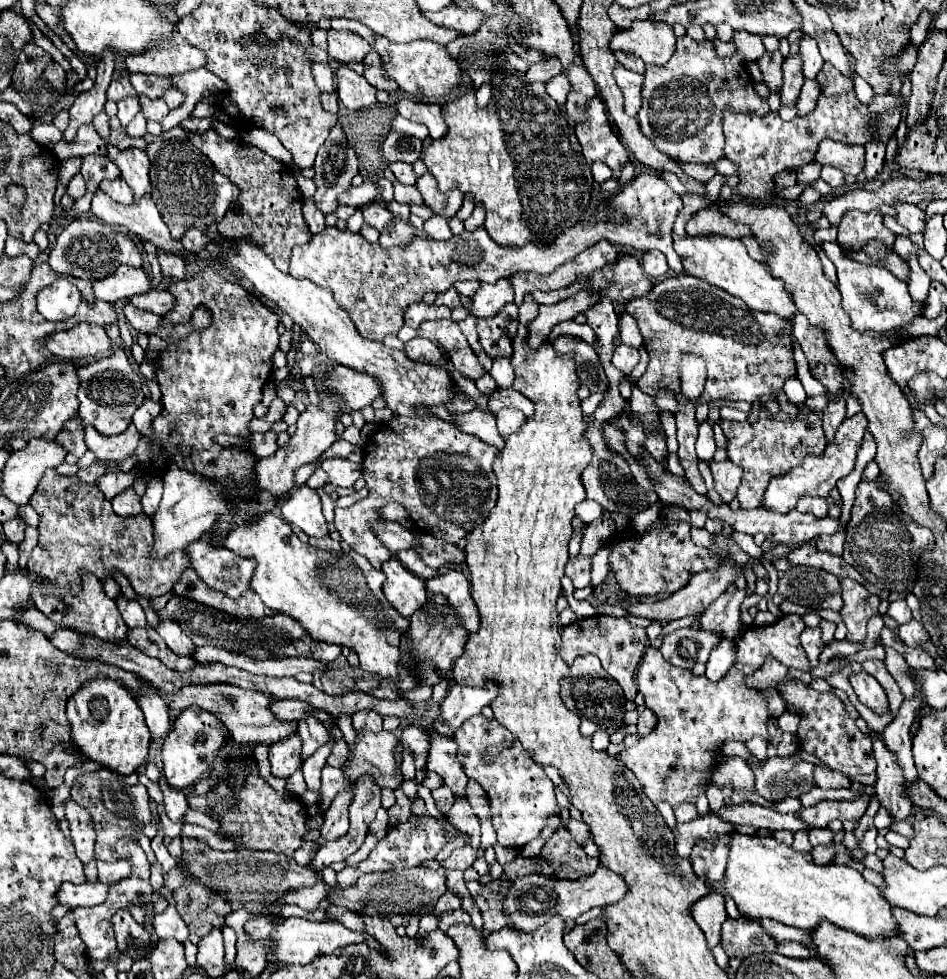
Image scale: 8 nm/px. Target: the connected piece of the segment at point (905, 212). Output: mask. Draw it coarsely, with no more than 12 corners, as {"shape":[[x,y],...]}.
{"shape":[[916,204],[894,206],[898,222],[910,232],[926,230],[926,216]]}

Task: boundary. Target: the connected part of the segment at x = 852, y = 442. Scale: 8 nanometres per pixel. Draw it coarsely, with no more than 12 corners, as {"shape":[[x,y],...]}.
{"shape":[[866,416],[846,418],[820,456],[770,480],[762,508],[826,498],[854,470]]}

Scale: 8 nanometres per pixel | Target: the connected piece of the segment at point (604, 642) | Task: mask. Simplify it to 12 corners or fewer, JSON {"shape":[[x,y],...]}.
{"shape":[[592,616],[562,632],[570,666],[594,654],[636,698],[634,672],[648,648],[646,630],[628,618]]}

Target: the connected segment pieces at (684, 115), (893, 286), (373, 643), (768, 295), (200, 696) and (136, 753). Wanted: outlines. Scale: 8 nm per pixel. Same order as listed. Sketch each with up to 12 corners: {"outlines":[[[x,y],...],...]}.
{"outlines":[[[678,38],[646,66],[640,130],[676,162],[724,158],[722,110],[766,116],[738,54]],[[836,242],[822,248],[836,264],[842,308],[858,332],[892,344],[924,312],[906,282],[860,264]],[[274,512],[222,546],[256,560],[250,588],[362,670],[416,688],[410,620],[354,550],[300,542]],[[674,234],[684,272],[784,320],[782,280],[740,240]],[[232,684],[160,694],[172,718],[214,712],[234,742],[272,746],[298,720],[276,718],[272,698]],[[120,680],[68,700],[72,740],[118,774],[144,764],[150,730]]]}

